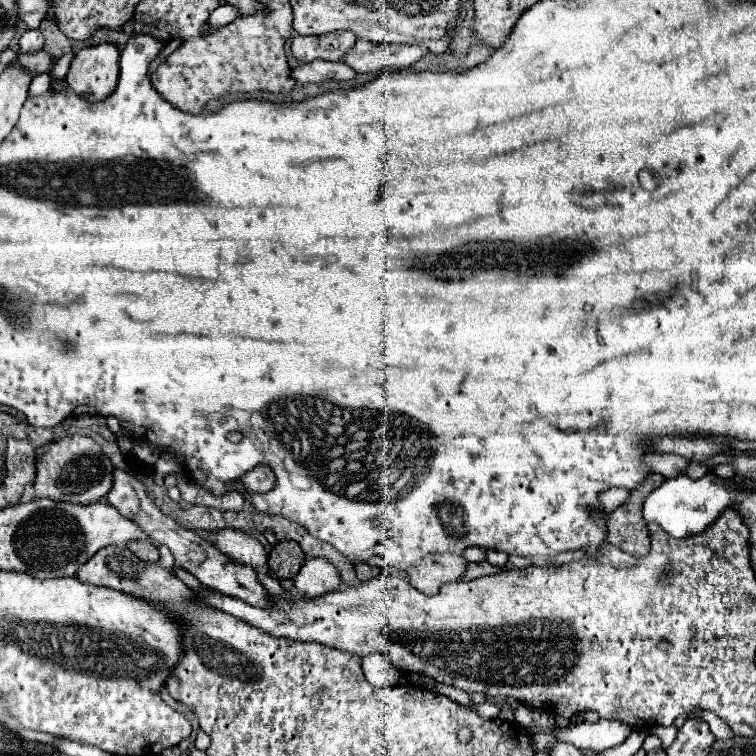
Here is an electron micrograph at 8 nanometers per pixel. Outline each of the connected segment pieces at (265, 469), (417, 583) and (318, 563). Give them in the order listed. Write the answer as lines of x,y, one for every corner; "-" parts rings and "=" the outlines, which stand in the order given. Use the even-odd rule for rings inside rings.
259,464
253,470
249,470
247,474
241,476
241,480
237,482
245,492
245,496
251,494
266,493
275,486
275,474
267,464
=
435,554
431,560
423,558
419,564
409,568
409,582
423,594
437,594
441,584
459,580
465,566
467,562
461,556
=
311,558
303,564
299,574
293,578
293,584
299,590
299,596
319,598
327,592
339,590
341,578
337,568
331,562
323,558

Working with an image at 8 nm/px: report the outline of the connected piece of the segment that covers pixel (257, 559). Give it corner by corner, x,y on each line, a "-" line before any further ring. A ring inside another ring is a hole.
223,530
223,532
211,532
209,534
209,540
215,542
215,546
227,554
229,558
241,562
241,564
247,564
251,568
257,570
257,578
259,582
275,596
279,598
285,597
288,601
293,601
294,598
290,594
281,588
281,584
271,578
267,574
267,554
263,550
263,546
253,538
253,536
247,536
243,532
235,532
235,530

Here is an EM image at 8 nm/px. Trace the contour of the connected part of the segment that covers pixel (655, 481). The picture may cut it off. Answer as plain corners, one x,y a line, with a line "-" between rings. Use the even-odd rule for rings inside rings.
649,474
643,482
643,488
631,490
631,496
617,510
607,514
607,540
619,550
633,556
649,554
649,532
641,514
643,500
651,488
657,488
663,482
659,474

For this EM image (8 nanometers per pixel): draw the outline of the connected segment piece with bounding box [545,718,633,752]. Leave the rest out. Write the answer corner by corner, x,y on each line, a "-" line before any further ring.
599,720
595,724
589,722
579,722
575,726
569,726
565,730
545,730
549,734
553,734
555,738
563,740
563,742
571,742
573,746
581,750
592,750
593,752
601,752
605,748
611,746
619,746
623,744
629,734
631,734
631,726
623,724
623,722
611,722
611,720

